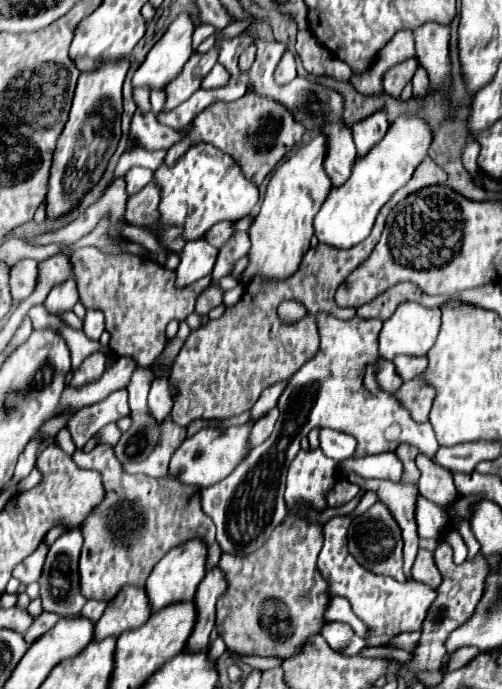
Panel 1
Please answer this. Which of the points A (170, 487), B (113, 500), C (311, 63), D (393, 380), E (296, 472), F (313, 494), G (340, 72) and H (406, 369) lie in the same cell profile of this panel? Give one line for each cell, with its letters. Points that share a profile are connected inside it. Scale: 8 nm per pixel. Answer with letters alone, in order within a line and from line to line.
A B
C G
D
E F
H

